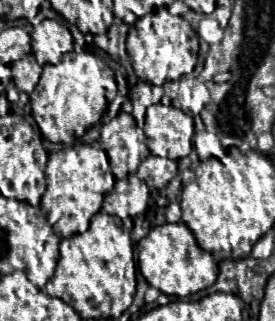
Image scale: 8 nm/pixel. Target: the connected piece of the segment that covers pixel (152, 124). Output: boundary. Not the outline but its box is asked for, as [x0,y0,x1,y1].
[144,104,194,160]

